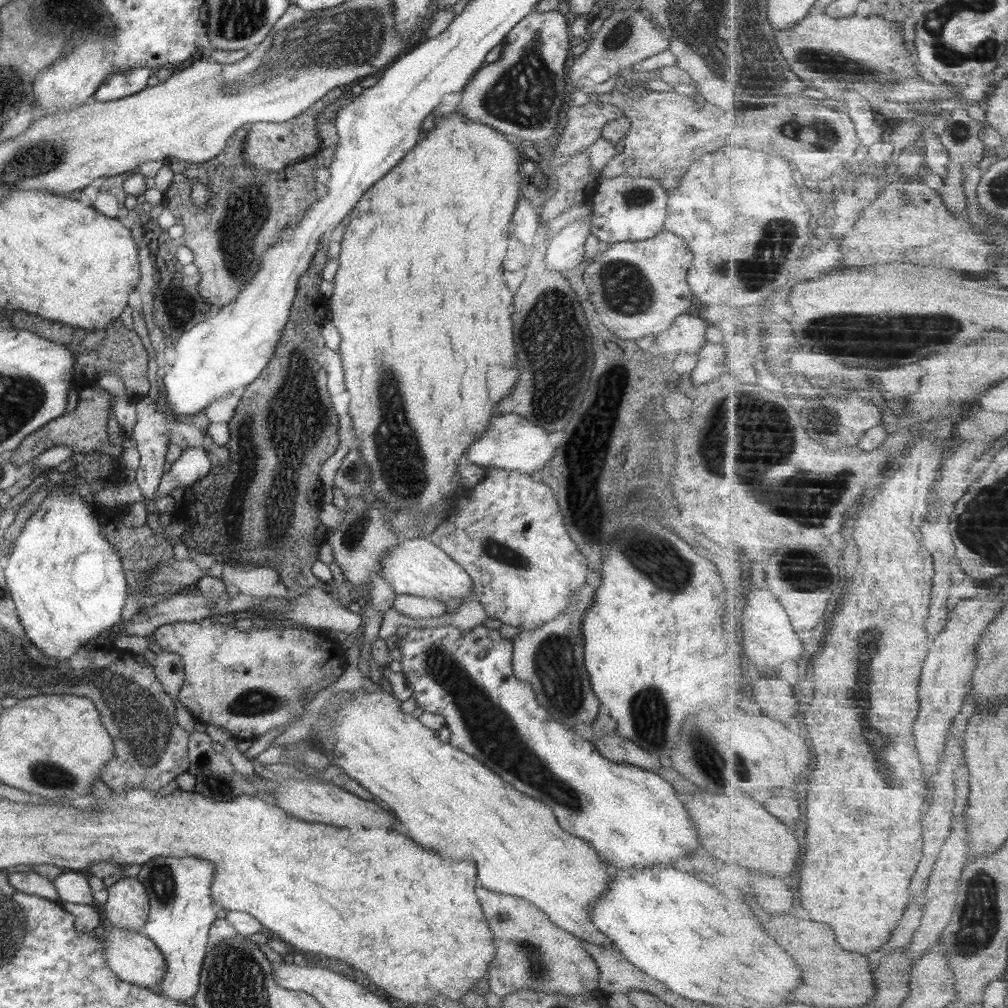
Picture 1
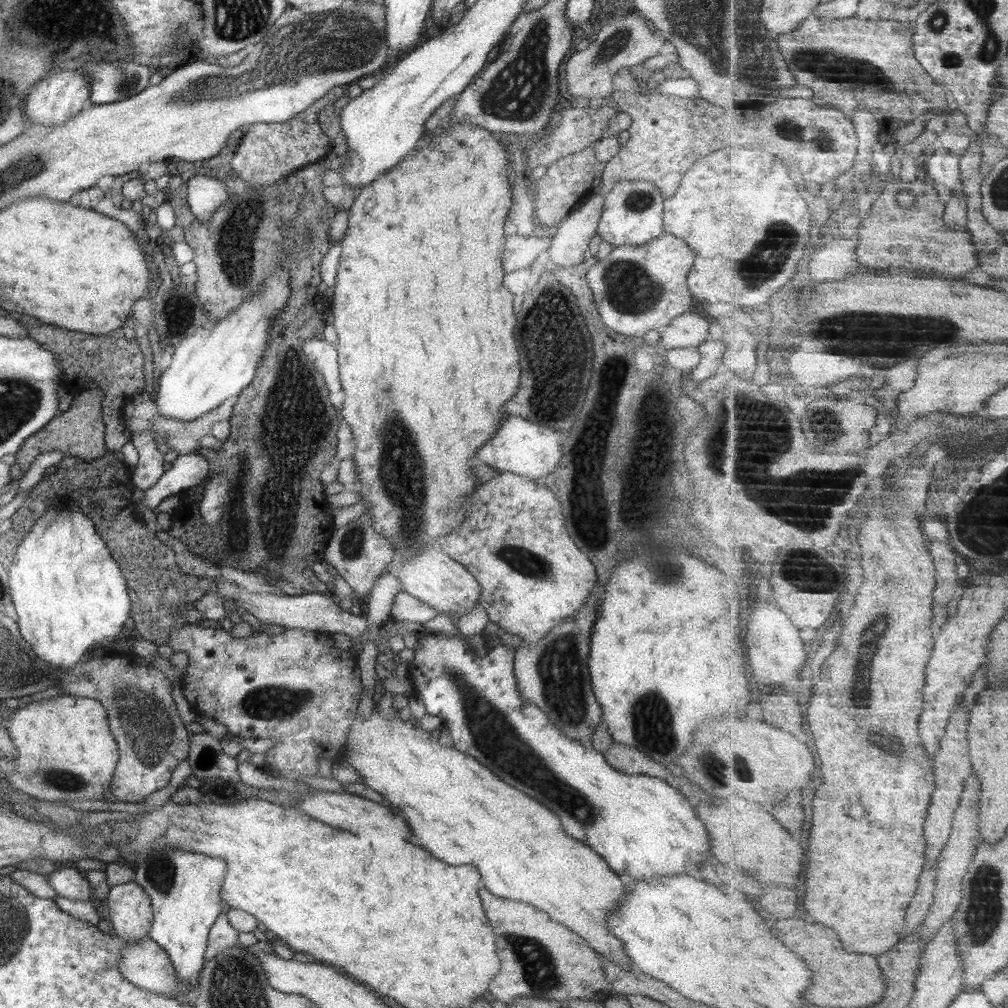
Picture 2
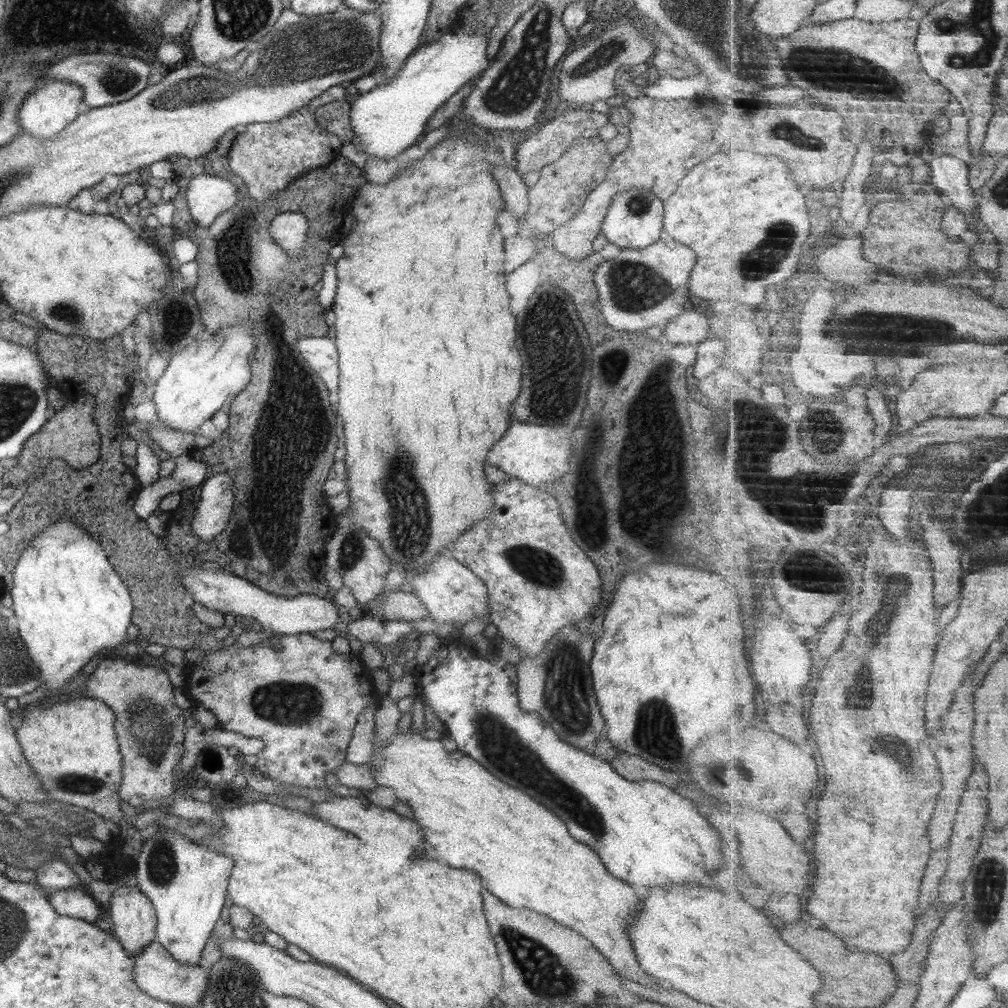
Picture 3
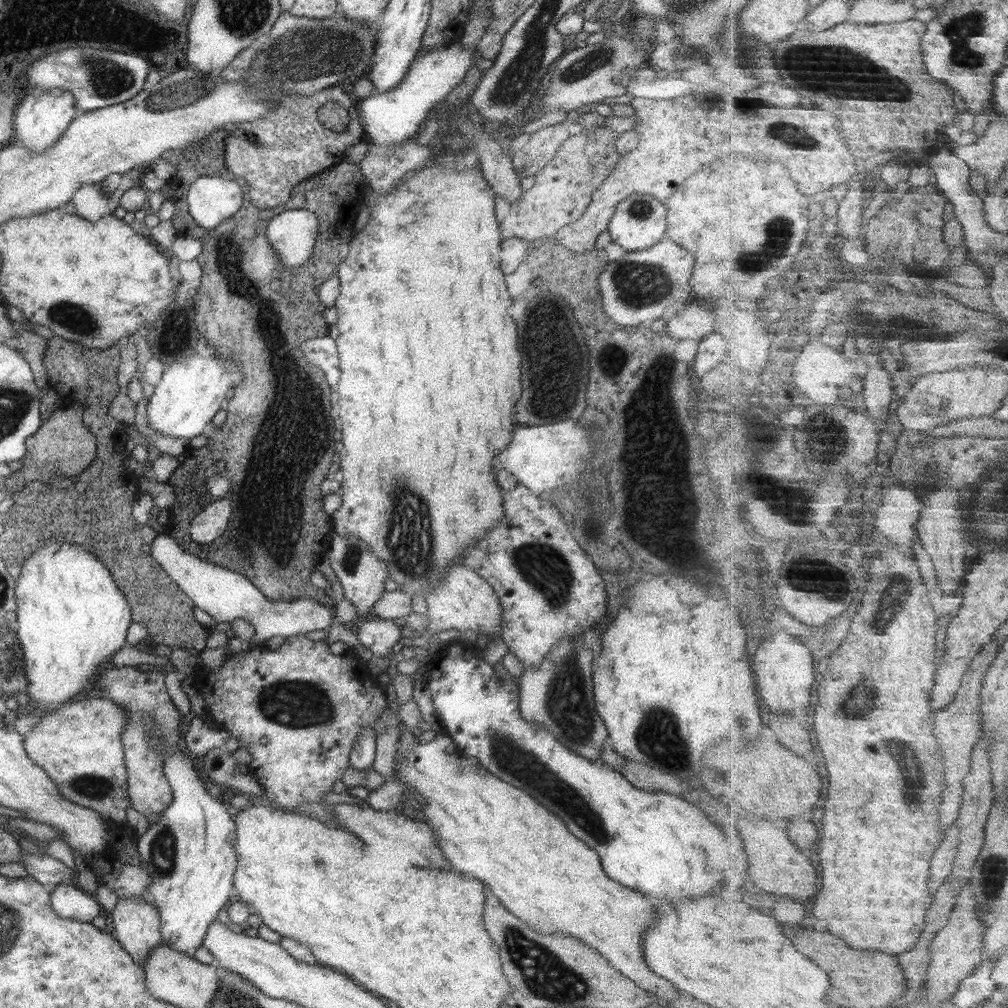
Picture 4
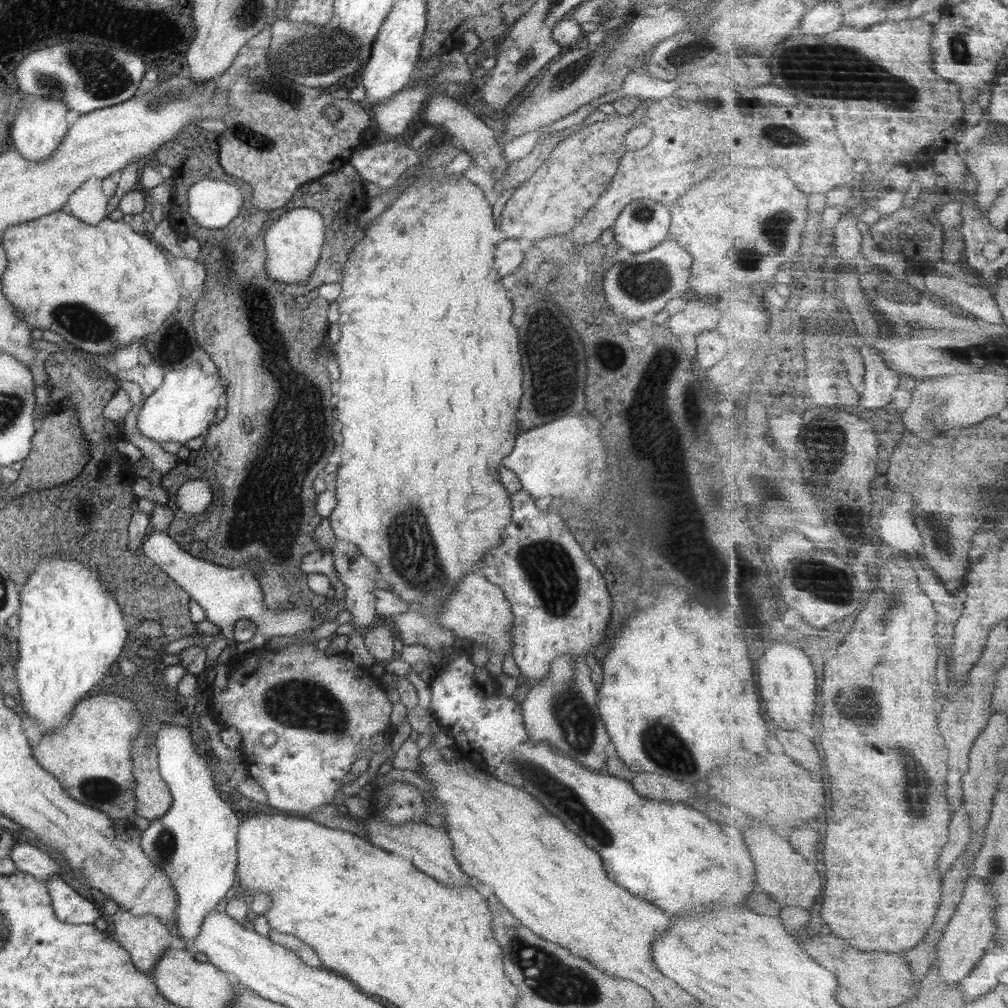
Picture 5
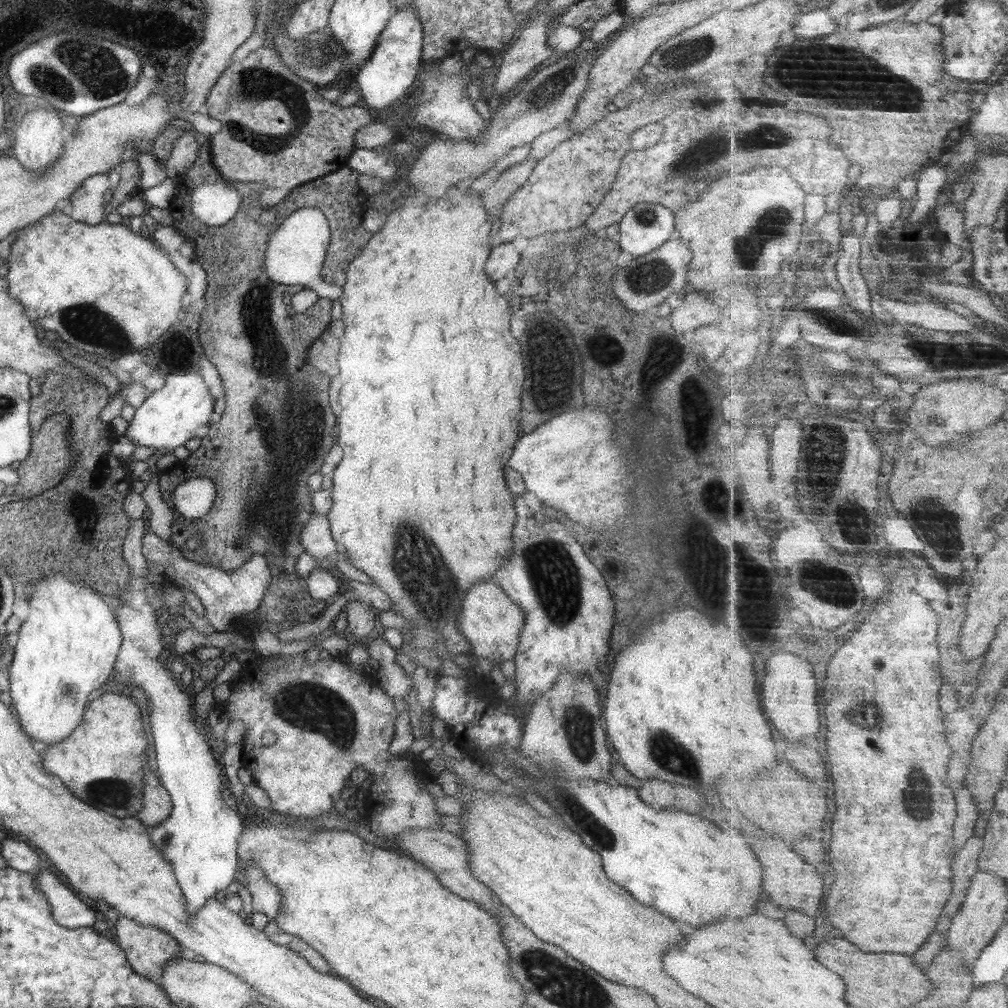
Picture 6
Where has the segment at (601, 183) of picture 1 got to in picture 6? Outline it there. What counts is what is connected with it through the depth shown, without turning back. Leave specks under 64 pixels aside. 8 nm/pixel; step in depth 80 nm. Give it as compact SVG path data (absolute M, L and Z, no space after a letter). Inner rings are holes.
M640 202L633 208L630 208L626 215L618 222L619 230L616 235L616 242L619 249L634 258L653 252L659 248L665 241L675 236L674 214L659 204L649 204Z

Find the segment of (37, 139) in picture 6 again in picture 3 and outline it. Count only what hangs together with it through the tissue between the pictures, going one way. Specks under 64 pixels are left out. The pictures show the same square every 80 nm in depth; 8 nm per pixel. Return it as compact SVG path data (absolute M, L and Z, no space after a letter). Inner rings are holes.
M51 80L36 84L18 108L18 125L33 138L51 138L65 128L83 109L83 93L67 80Z

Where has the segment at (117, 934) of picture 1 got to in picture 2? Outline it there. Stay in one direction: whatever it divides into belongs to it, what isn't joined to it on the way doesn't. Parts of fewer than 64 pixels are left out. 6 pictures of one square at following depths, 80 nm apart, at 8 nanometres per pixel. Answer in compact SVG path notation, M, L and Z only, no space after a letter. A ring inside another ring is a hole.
M149 936L137 942L123 942L123 946L120 947L118 969L121 976L123 976L123 980L129 981L132 986L163 997L190 1002L195 994L195 987L193 989L183 988L181 981L175 980L176 972L168 954L156 942L153 942Z

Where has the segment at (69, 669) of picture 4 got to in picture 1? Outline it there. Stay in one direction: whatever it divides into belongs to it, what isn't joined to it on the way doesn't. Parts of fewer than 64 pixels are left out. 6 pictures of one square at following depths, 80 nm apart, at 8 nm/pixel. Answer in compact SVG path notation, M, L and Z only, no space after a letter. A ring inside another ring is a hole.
M53 485L45 500L37 506L37 512L25 520L14 547L2 562L15 616L25 637L49 658L67 660L101 632L107 632L122 622L121 611L128 592L125 576L118 553L100 532L93 510L77 495L74 486Z

